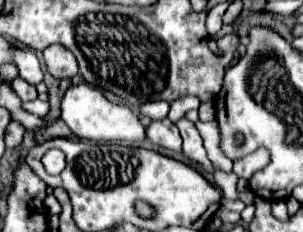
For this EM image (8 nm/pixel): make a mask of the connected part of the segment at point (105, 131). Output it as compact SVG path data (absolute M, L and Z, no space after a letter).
M89 83L71 85L61 101L61 119L67 127L81 139L89 141L119 141L119 143L139 143L145 141L145 127L139 121L139 115L133 113L127 105L111 103L99 89L91 87Z

